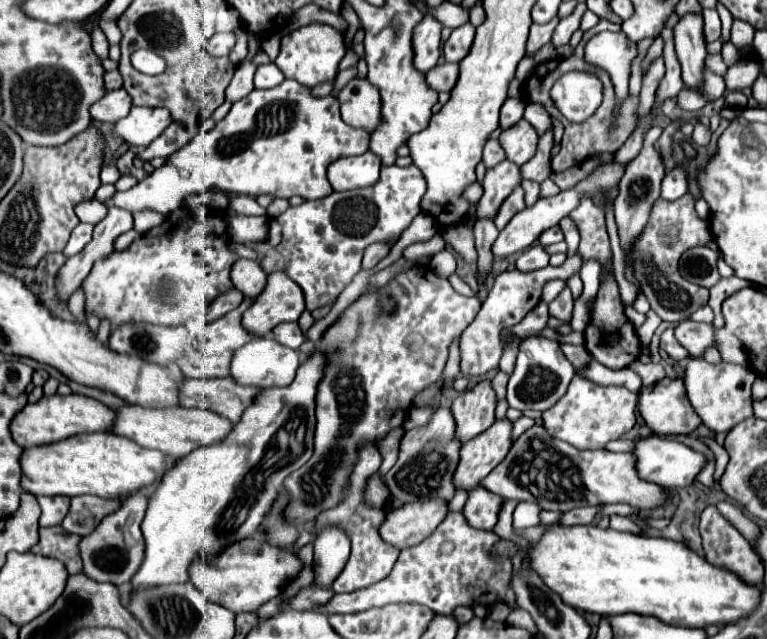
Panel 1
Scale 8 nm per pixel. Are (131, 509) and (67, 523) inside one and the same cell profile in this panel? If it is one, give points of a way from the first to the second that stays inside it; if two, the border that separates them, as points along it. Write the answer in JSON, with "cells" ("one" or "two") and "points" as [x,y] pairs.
{"cells":"two","points":[[81,537],[92,533],[108,514],[115,512],[121,506],[121,501]]}

